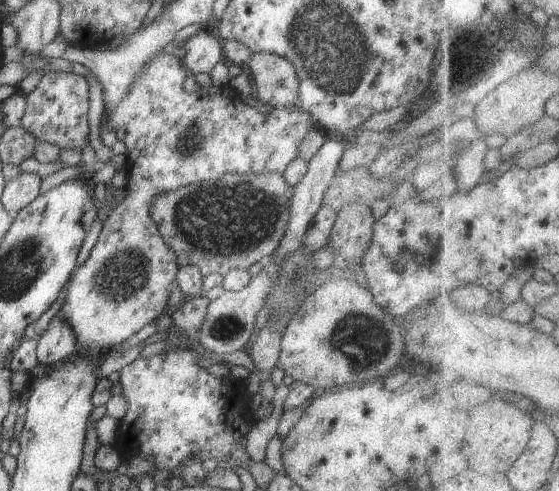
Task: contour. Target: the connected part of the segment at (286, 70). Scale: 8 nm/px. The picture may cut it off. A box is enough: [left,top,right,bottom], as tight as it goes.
[246,52,299,108]

